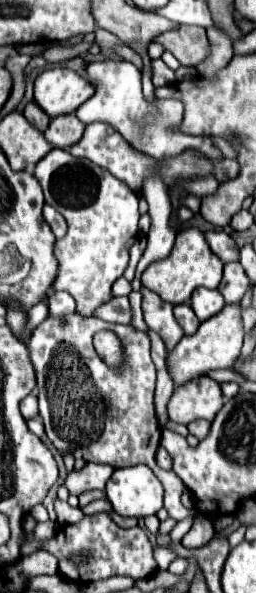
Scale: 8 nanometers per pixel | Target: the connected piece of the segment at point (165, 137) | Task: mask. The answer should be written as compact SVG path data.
M91 62L87 64L87 78L95 86L95 94L79 106L75 116L83 124L107 122L111 124L135 150L145 152L157 160L167 156L177 156L187 148L203 152L211 160L221 160L221 150L213 144L211 136L189 136L177 130L183 119L183 104L174 99L158 99L158 102L147 102L141 96L141 72L135 64L129 62Z

